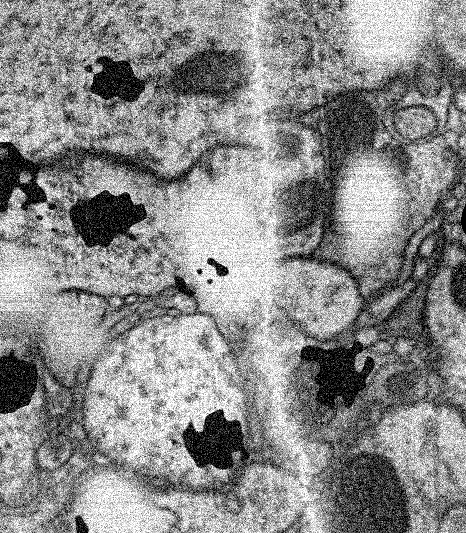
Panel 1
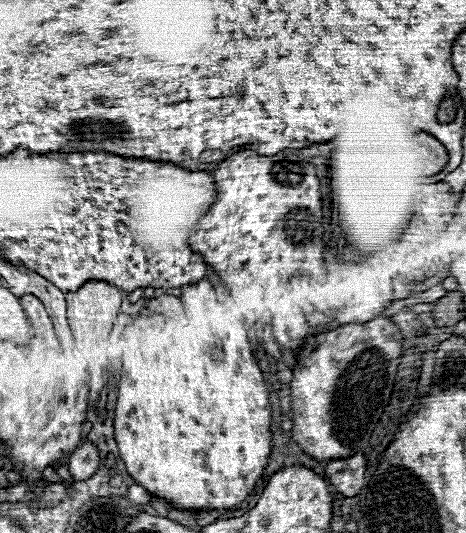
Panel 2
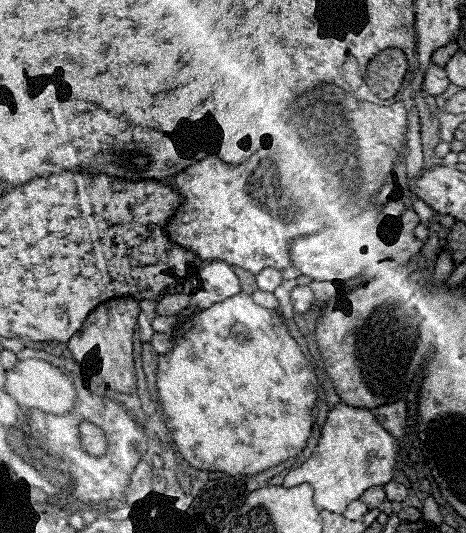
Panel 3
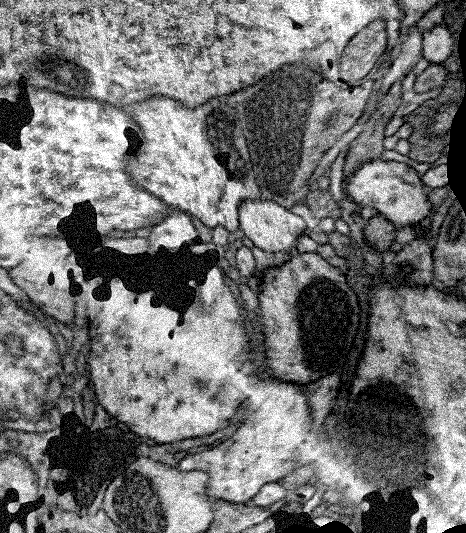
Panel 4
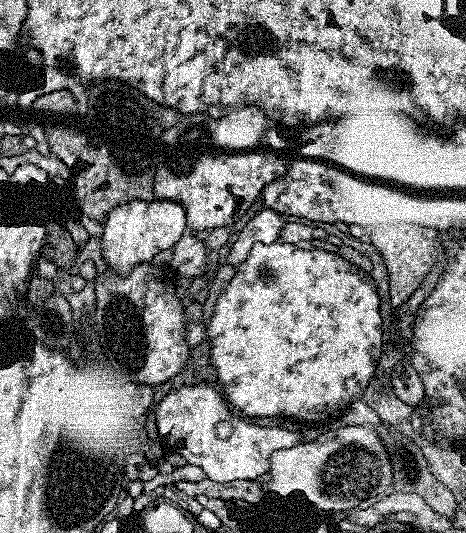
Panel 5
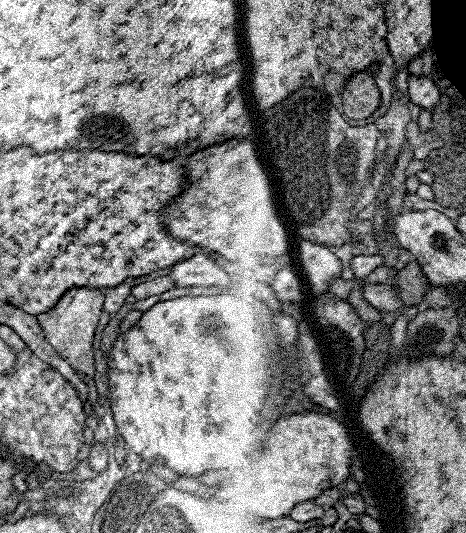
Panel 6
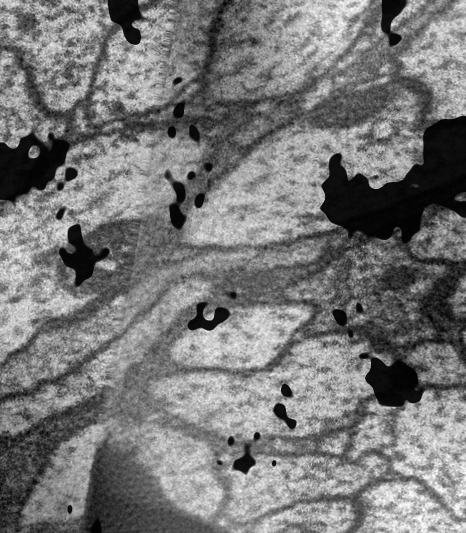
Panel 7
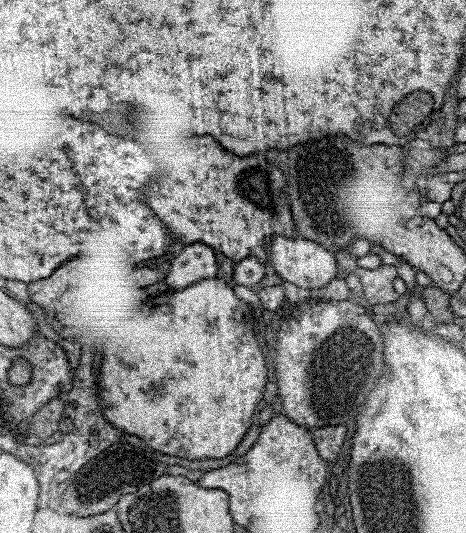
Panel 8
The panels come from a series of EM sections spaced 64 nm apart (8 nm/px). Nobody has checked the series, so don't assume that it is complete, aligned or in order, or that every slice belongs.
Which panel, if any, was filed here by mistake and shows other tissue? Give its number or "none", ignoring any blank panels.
7

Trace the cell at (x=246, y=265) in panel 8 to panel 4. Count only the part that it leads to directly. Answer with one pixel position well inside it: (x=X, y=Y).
(x=220, y=237)

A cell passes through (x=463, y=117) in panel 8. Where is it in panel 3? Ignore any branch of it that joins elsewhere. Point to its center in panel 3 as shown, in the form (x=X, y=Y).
(x=441, y=57)

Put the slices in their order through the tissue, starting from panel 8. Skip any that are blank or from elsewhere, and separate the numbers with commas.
8, 3, 4, 6, 2, 5, 1

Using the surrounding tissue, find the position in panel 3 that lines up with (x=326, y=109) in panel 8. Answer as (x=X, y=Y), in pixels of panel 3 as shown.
(x=302, y=70)

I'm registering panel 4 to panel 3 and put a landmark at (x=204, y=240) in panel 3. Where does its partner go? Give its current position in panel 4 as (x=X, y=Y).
(x=165, y=185)

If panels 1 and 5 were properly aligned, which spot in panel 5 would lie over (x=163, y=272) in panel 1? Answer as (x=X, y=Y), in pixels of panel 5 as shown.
(x=308, y=201)

